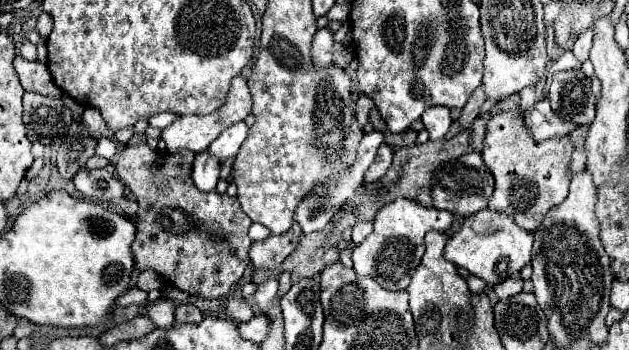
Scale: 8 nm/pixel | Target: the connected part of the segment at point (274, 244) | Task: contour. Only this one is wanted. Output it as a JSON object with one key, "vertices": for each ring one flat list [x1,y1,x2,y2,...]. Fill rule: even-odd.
{"vertices":[[291,226,281,236,269,236,263,242,253,242,251,250,249,250,251,264,255,268,277,270,281,266,281,262,297,248,299,236,301,236,299,226]]}

